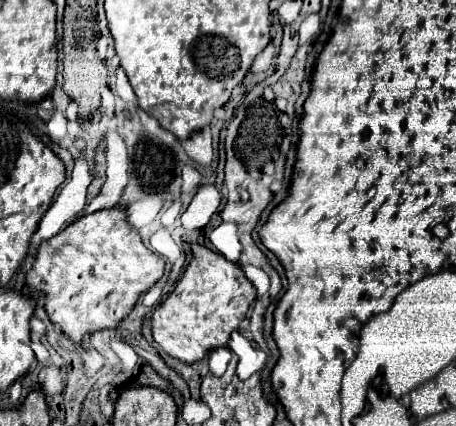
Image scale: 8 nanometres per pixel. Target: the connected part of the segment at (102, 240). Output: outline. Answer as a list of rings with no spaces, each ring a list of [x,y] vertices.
[[[111,207],[83,215],[55,237],[43,241],[35,265],[27,273],[27,285],[45,293],[45,309],[53,325],[71,341],[81,343],[85,335],[117,327],[137,299],[161,279],[163,267],[163,259],[149,251],[129,225],[125,209]]]

